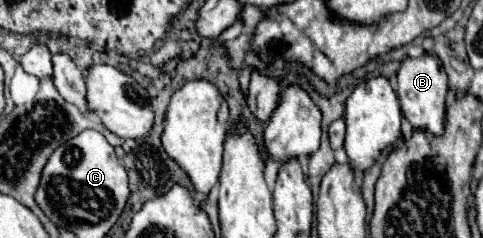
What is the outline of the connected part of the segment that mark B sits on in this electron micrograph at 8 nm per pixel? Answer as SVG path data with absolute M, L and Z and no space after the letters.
M425 52L419 58L403 58L401 68L397 72L397 96L401 102L403 116L411 122L413 128L425 128L433 134L443 132L443 118L445 118L445 96L447 96L447 74L441 68L437 54Z

